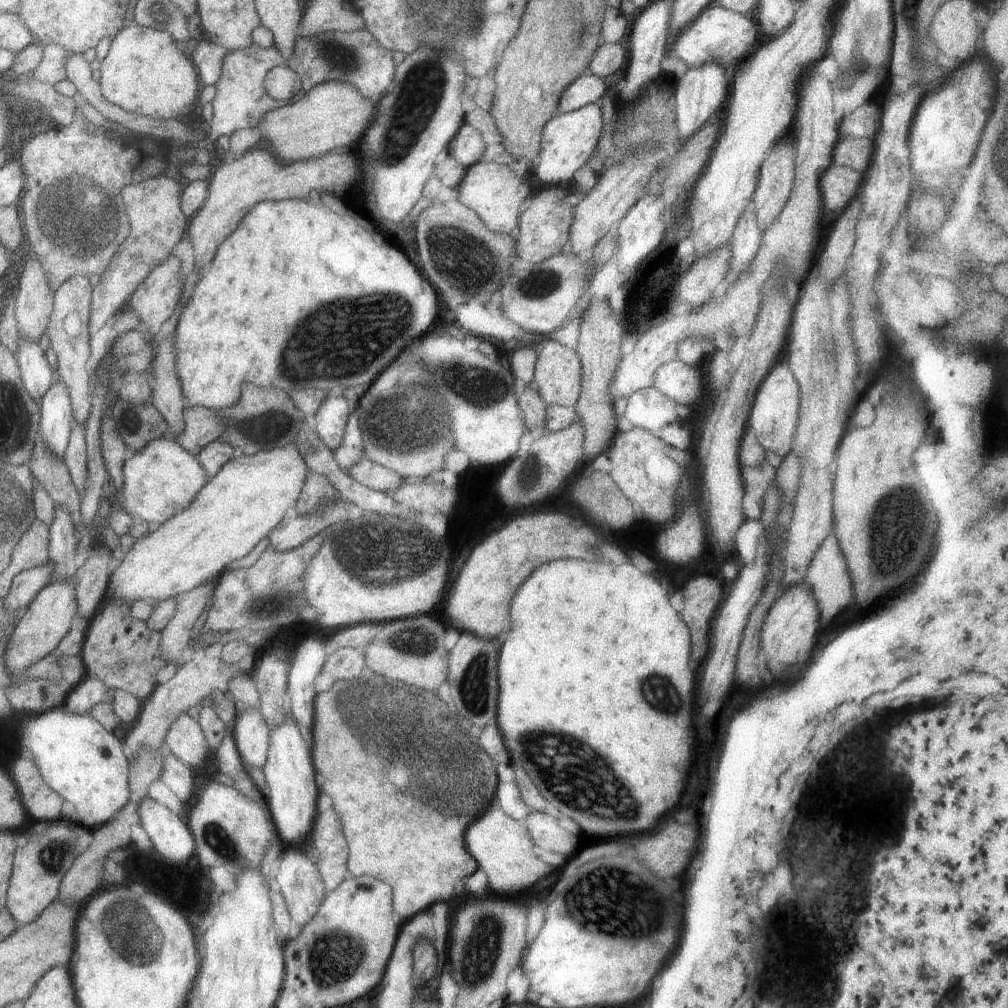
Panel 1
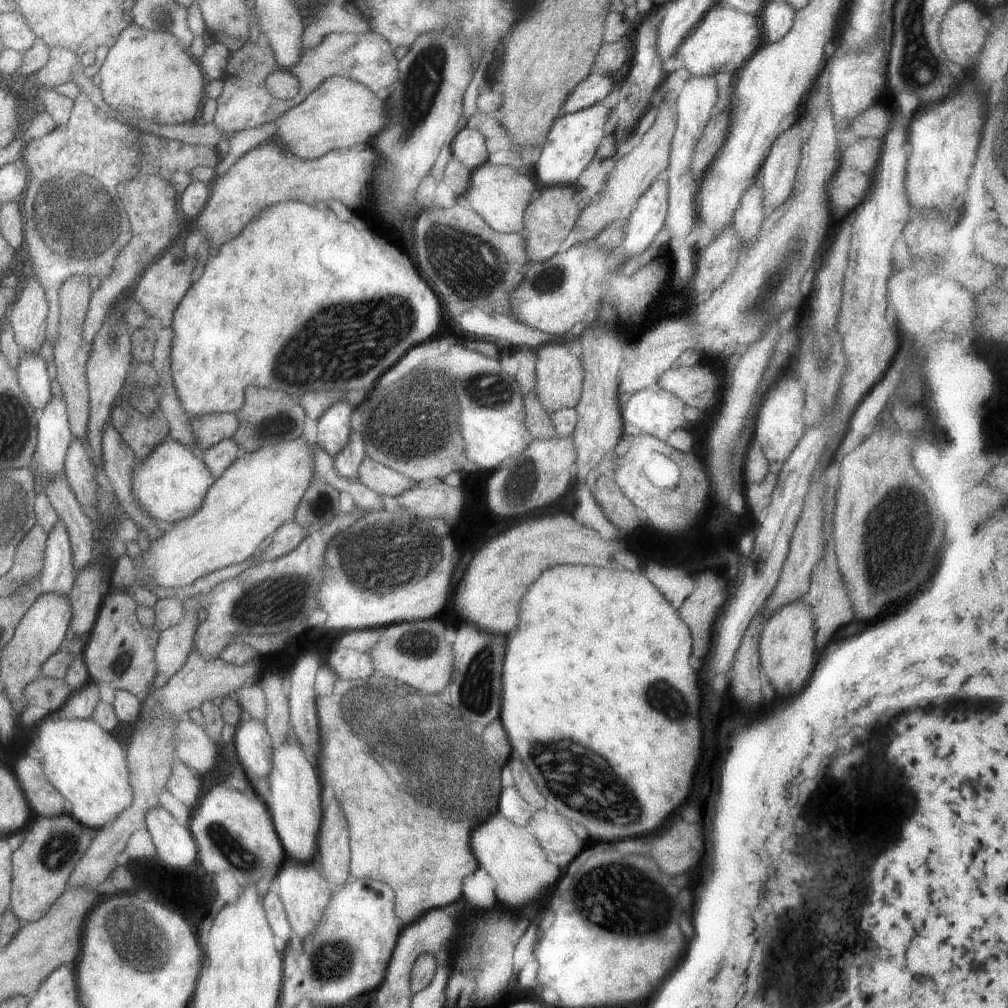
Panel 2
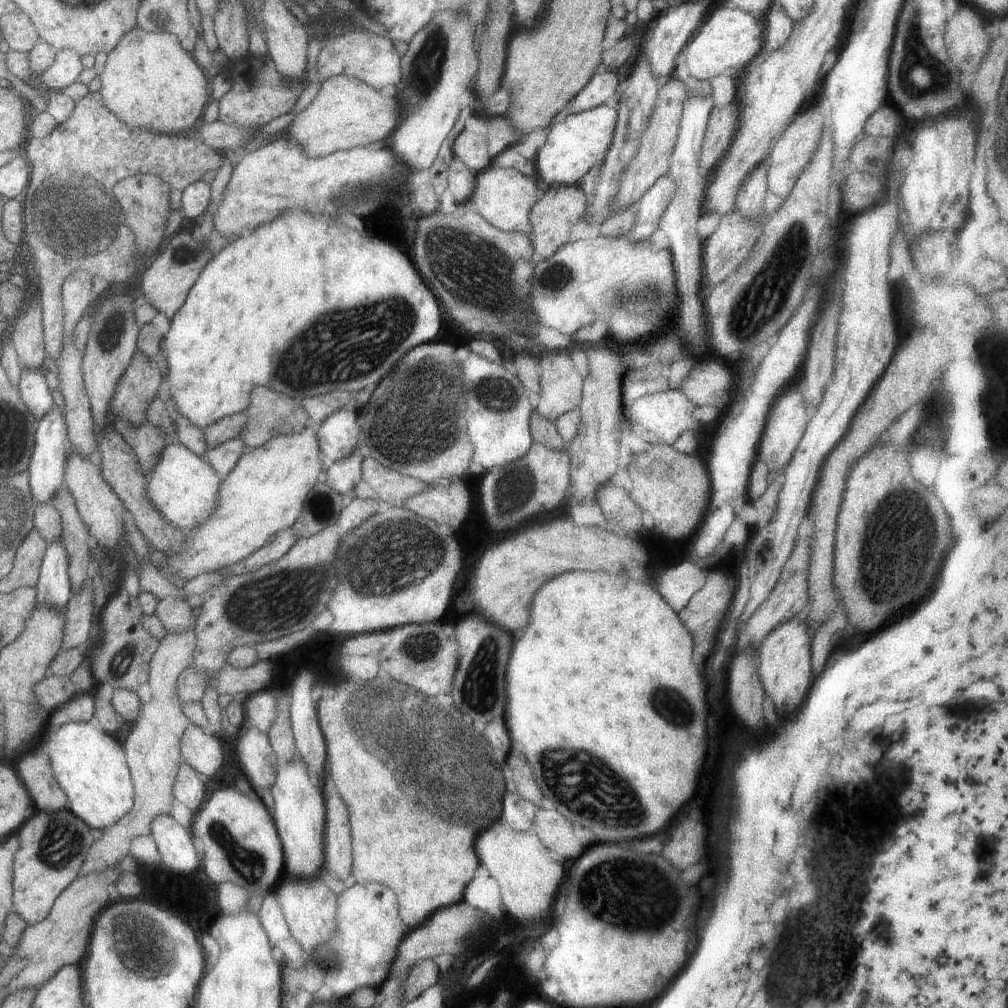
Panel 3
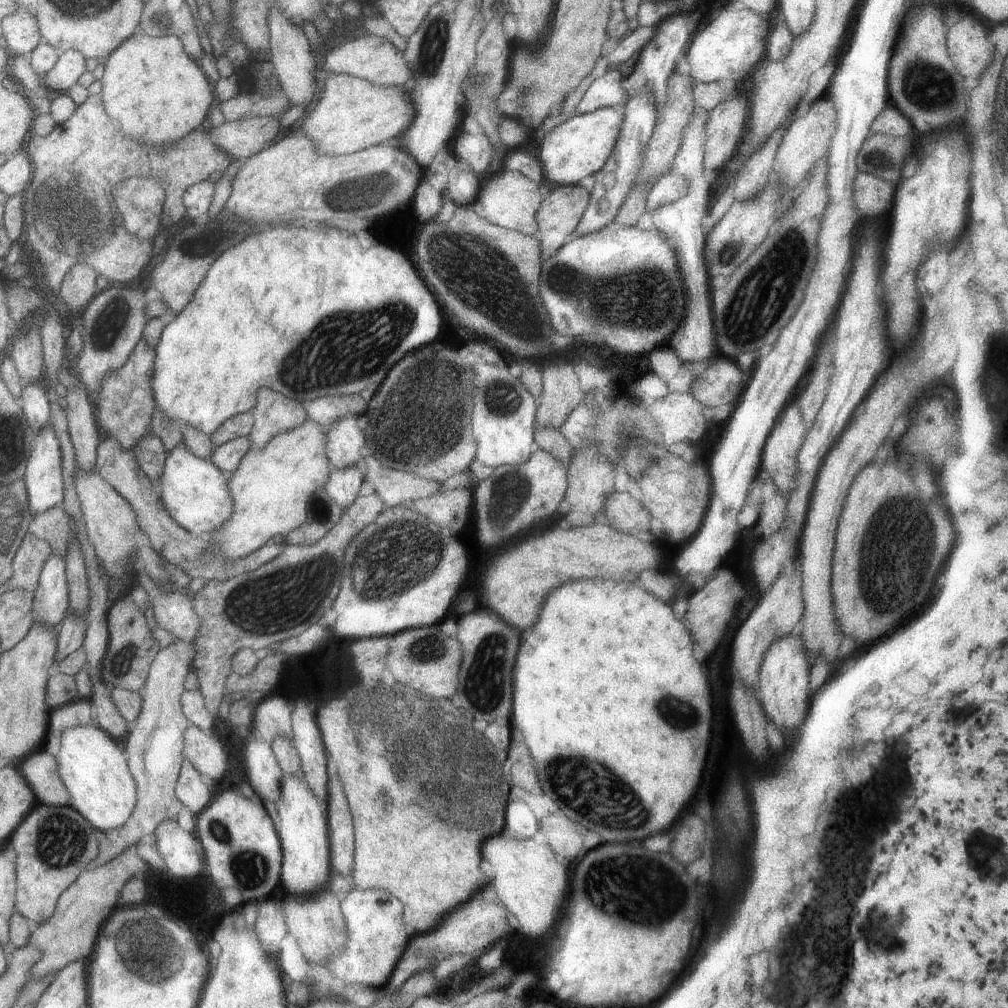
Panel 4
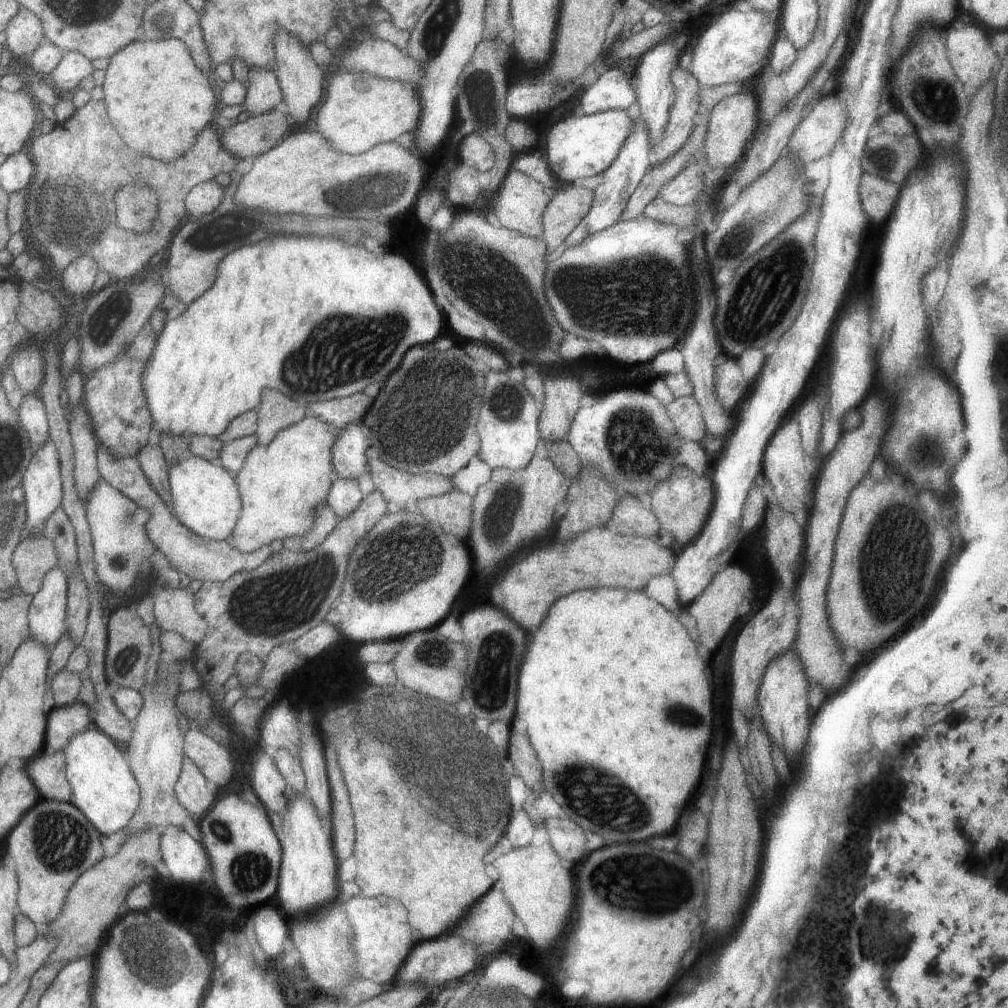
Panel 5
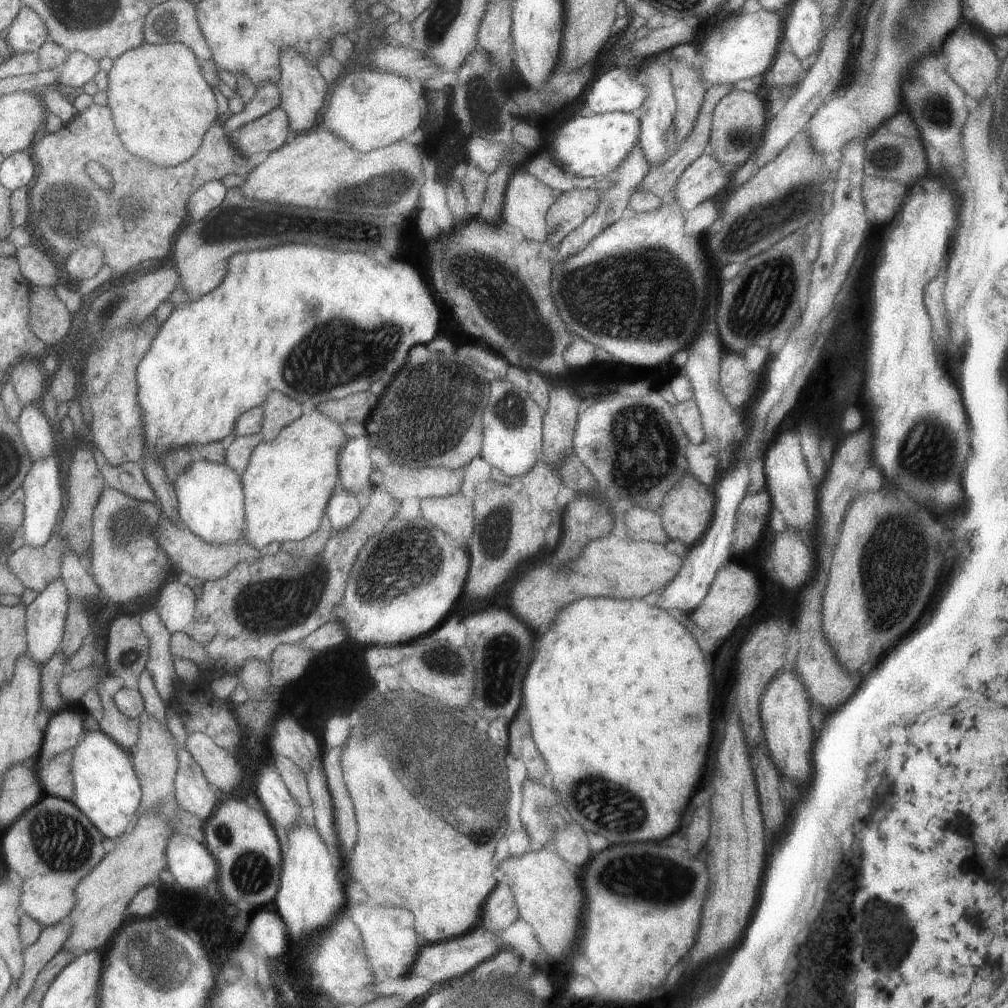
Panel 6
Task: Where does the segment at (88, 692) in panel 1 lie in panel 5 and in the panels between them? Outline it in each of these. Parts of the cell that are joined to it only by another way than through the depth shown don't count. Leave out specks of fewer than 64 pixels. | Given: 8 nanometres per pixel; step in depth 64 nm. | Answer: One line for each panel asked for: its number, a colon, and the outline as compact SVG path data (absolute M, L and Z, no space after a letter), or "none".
2: M87 682L81 690L71 692L65 704L51 716L63 718L63 720L87 720L91 718L97 702L99 702L99 686L93 682Z
3: M95 692L87 694L75 694L65 706L55 710L47 718L49 728L57 728L61 724L71 724L71 722L93 722L93 708L95 708Z
4: M77 698L71 704L65 704L61 708L49 710L49 728L47 728L47 736L51 740L59 738L63 730L73 728L73 726L89 726L95 724L93 718L93 702L91 700L81 700Z
5: M79 700L71 706L49 706L47 710L47 732L45 732L45 748L65 748L67 740L77 734L87 730L87 726L93 722L93 712Z

